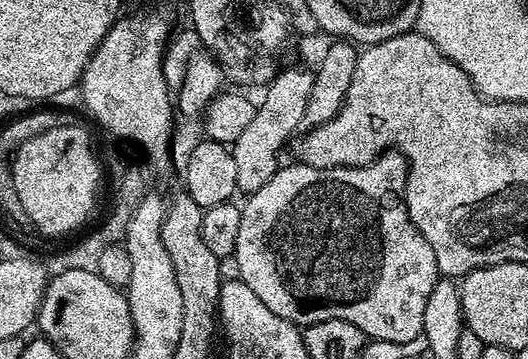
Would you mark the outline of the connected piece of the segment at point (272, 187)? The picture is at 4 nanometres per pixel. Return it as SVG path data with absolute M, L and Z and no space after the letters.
M388 149L379 158L363 167L338 167L337 169L313 169L303 163L292 162L292 167L280 166L275 176L268 183L261 185L261 189L250 192L246 196L247 203L242 204L241 230L237 232L237 266L241 273L239 278L277 317L296 325L306 325L317 321L350 321L361 329L368 339L381 341L413 341L413 337L423 334L425 321L425 304L429 301L429 293L433 293L433 285L439 280L437 257L433 257L433 249L425 237L413 225L407 212L405 192L407 189L407 159L402 151Z

